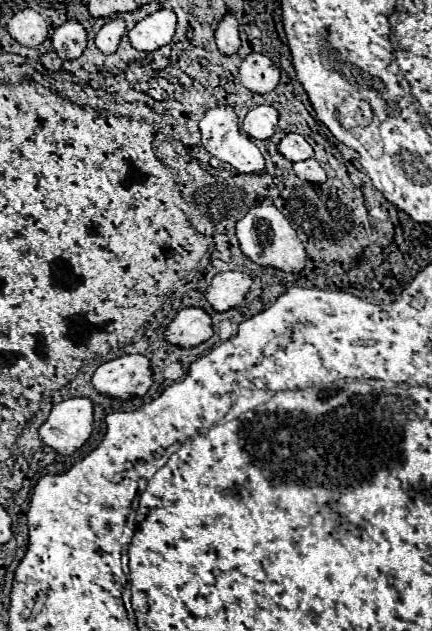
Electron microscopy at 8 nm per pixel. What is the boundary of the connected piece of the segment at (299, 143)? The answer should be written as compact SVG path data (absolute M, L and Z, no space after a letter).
M286 134L278 144L278 152L290 162L308 160L314 156L314 150L310 148L310 144L300 134Z

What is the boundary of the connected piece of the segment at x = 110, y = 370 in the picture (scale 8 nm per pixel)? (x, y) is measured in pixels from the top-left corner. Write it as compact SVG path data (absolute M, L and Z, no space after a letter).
M140 354L110 360L96 368L92 374L92 386L98 394L108 398L128 400L134 396L144 396L152 386L150 362Z

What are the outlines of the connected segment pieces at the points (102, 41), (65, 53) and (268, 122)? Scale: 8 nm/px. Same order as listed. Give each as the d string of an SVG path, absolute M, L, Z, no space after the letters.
M112 18L108 20L100 32L96 34L94 38L94 44L96 48L102 52L102 54L114 54L118 44L120 44L120 38L126 34L126 24L122 18Z
M66 22L52 34L52 48L62 60L78 58L86 48L86 30L80 22Z
M256 106L244 118L244 132L250 138L266 140L274 134L278 124L278 112L272 106Z

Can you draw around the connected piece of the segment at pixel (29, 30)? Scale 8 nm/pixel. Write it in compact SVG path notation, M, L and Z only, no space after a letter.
M24 8L24 10L16 12L8 20L6 30L18 44L30 46L30 48L42 44L48 36L48 28L46 28L44 18L38 12L34 12L32 8Z

